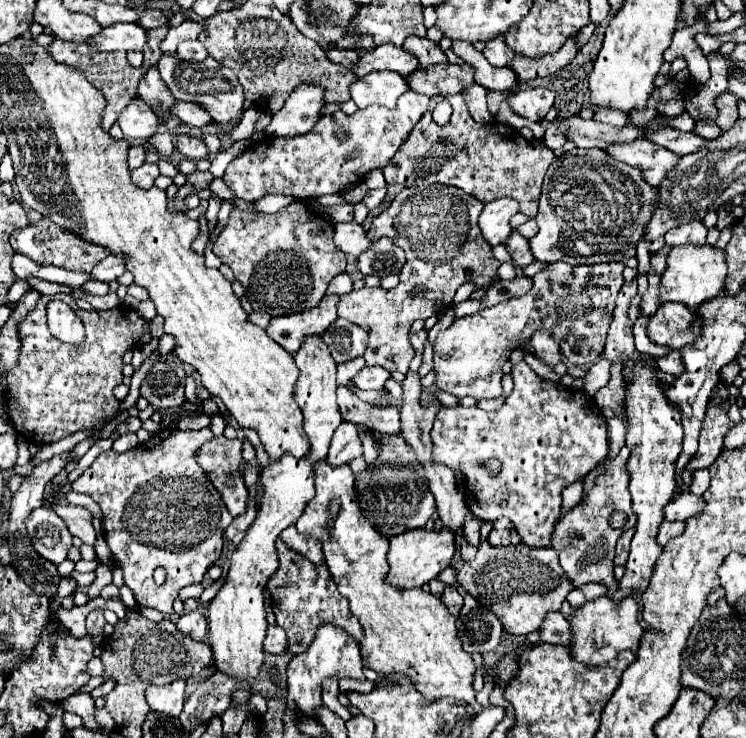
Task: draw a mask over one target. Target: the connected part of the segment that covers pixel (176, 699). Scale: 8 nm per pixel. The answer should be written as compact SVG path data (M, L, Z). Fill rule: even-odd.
M177 679L165 687L149 687L145 697L153 711L179 717L185 703L185 679Z

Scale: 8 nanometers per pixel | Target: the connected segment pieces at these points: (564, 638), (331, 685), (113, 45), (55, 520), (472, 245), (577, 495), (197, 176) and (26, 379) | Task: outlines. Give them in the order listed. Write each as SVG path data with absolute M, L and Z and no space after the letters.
M549 611L539 627L543 643L569 645L569 621L559 611Z
M335 677L325 679L325 683L323 683L323 695L321 695L321 697L323 697L323 703L325 703L333 713L337 713L341 719L349 721L349 719L351 719L351 713L349 713L349 709L347 709L347 707L343 707L343 705L339 703L337 695L339 695L337 679L335 679Z
M115 23L93 35L89 45L97 47L99 51L143 51L145 41L145 29L137 23Z
M37 507L25 521L27 535L33 549L53 565L59 565L67 559L71 547L71 533L61 517L55 511Z
M431 185L431 187L419 187L419 189L409 189L405 187L403 191L397 193L393 199L391 207L377 215L367 231L369 241L377 241L381 237L389 237L397 247L401 247L407 255L407 261L399 273L399 285L395 289L359 289L353 293L347 293L345 297L339 299L337 309L339 317L361 325L369 333L369 343L365 349L365 361L367 365L381 365L387 371L401 371L407 373L409 363L415 355L415 350L409 341L409 327L415 319L427 319L431 315L441 315L453 305L453 295L463 283L473 283L477 289L489 287L493 279L497 277L497 267L501 265L497 259L491 255L491 247L485 243L479 227L477 227L477 217L483 211L483 203L471 197L469 193L449 187L449 185Z
M583 479L571 483L571 485L563 491L563 511L573 509L581 497L583 497Z
M195 171L193 175L187 175L187 183L189 183L189 185L195 189L195 193L197 193L197 191L201 191L201 189L209 187L209 183L213 181L213 175L211 175L211 179L209 179L209 175L211 175L211 173Z
M61 293L55 295L43 295L41 301L35 305L33 311L27 313L27 317L19 323L19 361L17 367L7 373L7 389L5 389L5 403L7 403L7 415L17 433L25 435L29 441L35 443L53 443L59 441L81 427L93 427L101 417L113 415L119 407L119 401L113 397L113 387L121 383L123 375L123 353L131 349L133 345L139 343L141 335L149 329L149 321L141 319L141 315L125 305L119 305L109 311L79 311L77 315L81 317L85 325L85 339L79 345L69 345L57 341L49 329L47 329L47 317L45 309L47 303L53 299L61 299Z

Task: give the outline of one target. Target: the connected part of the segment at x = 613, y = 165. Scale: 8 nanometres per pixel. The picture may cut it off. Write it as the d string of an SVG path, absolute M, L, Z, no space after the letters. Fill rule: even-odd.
M595 149L595 163L579 163L581 157L563 157L561 163L553 163L547 179L543 181L543 193L539 201L539 213L535 217L539 233L529 239L531 253L541 263L565 261L569 265L605 263L605 261L627 261L635 257L635 247L643 237L649 209L657 201L657 189L645 185L641 171L625 163L613 161L603 149Z

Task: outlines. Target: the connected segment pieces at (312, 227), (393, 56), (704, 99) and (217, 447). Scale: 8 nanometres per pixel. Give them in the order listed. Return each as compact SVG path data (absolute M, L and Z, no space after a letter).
M293 201L273 215L257 215L235 209L219 231L219 237L213 243L213 253L233 269L235 279L245 287L245 297L249 299L253 311L265 311L271 317L295 315L307 309L315 309L325 297L329 281L335 275L345 273L345 253L341 253L341 249L337 249L333 243L331 221L323 215L311 213L301 201Z
M381 45L373 53L361 53L357 65L351 71L355 73L355 77L365 77L365 73L385 69L407 77L417 69L417 59L409 57L409 53L405 53L401 47Z
M711 52L706 57L709 62L711 78L699 91L691 93L685 99L685 109L693 119L713 121L713 117L717 115L717 109L713 107L713 99L727 89L729 63L723 55L717 52Z
M223 435L213 437L205 445L201 445L195 453L199 467L211 479L223 503L227 505L233 517L245 513L247 489L241 481L241 473L237 473L237 465L241 465L241 439L225 439Z

